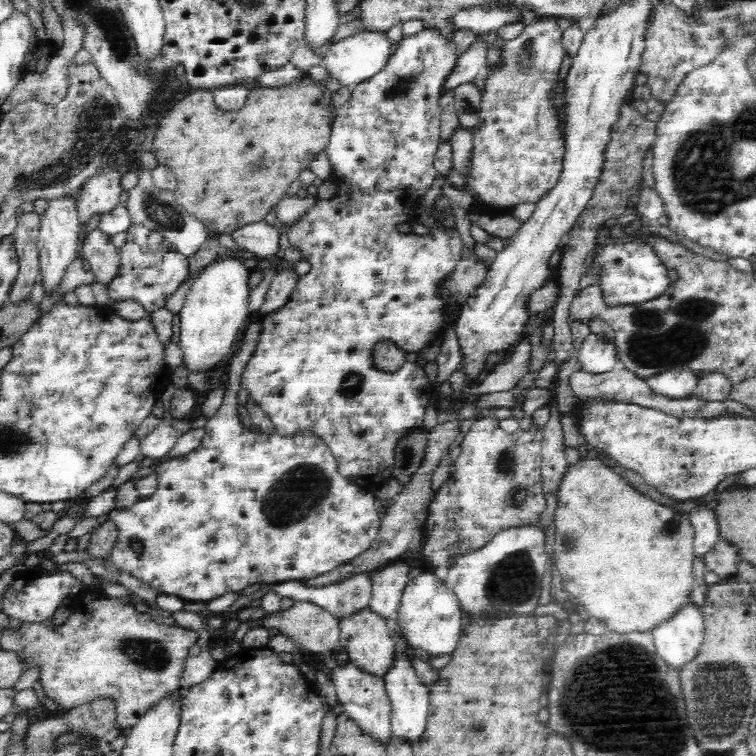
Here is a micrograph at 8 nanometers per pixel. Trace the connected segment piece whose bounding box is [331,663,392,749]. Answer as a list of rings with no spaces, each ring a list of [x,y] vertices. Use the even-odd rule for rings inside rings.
[[[348,663],[334,668],[331,680],[338,694],[338,703],[344,709],[343,712],[357,724],[364,736],[375,740],[381,747],[387,749],[390,736],[392,736],[391,703],[387,696],[384,679],[364,674]]]

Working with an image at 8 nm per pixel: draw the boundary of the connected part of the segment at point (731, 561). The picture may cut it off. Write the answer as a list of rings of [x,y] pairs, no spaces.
[[[720,539],[702,560],[708,571],[715,572],[721,579],[737,575],[738,549],[727,540]]]

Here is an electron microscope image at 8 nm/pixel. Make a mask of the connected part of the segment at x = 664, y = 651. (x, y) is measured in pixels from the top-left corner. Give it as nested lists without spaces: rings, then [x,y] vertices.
[[[688,602],[672,620],[656,628],[652,634],[660,659],[668,669],[680,675],[685,666],[696,659],[702,647],[705,636],[702,610]]]

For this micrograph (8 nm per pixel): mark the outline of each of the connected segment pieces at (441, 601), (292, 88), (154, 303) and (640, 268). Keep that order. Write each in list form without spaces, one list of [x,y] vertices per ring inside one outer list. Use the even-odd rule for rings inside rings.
[[[415,572],[407,582],[400,600],[396,618],[408,643],[432,656],[453,654],[462,633],[462,610],[456,593],[445,585],[440,572]]]
[[[304,74],[301,79],[296,79],[291,83],[280,85],[276,88],[260,87],[258,89],[250,86],[246,104],[240,110],[222,111],[216,105],[211,89],[193,89],[186,97],[174,104],[171,110],[163,112],[163,117],[157,125],[150,151],[155,155],[159,165],[168,166],[168,168],[175,172],[177,188],[174,194],[178,203],[190,215],[200,220],[209,234],[222,233],[231,235],[236,229],[240,229],[245,225],[264,221],[265,217],[273,209],[273,206],[277,205],[286,196],[289,187],[295,180],[298,180],[301,172],[309,168],[310,164],[314,162],[314,158],[320,152],[326,151],[332,132],[332,122],[336,118],[336,110],[332,106],[332,93],[326,87],[325,81],[314,80],[314,78],[308,77],[308,74]]]
[[[131,224],[126,230],[126,242],[119,248],[120,266],[116,278],[108,287],[110,300],[134,299],[146,309],[147,314],[164,306],[164,297],[174,294],[189,276],[188,259],[160,232]]]
[[[608,237],[604,242],[595,242],[581,264],[583,274],[598,276],[598,289],[603,303],[608,308],[638,306],[662,296],[672,281],[654,248],[644,239],[618,242]]]

